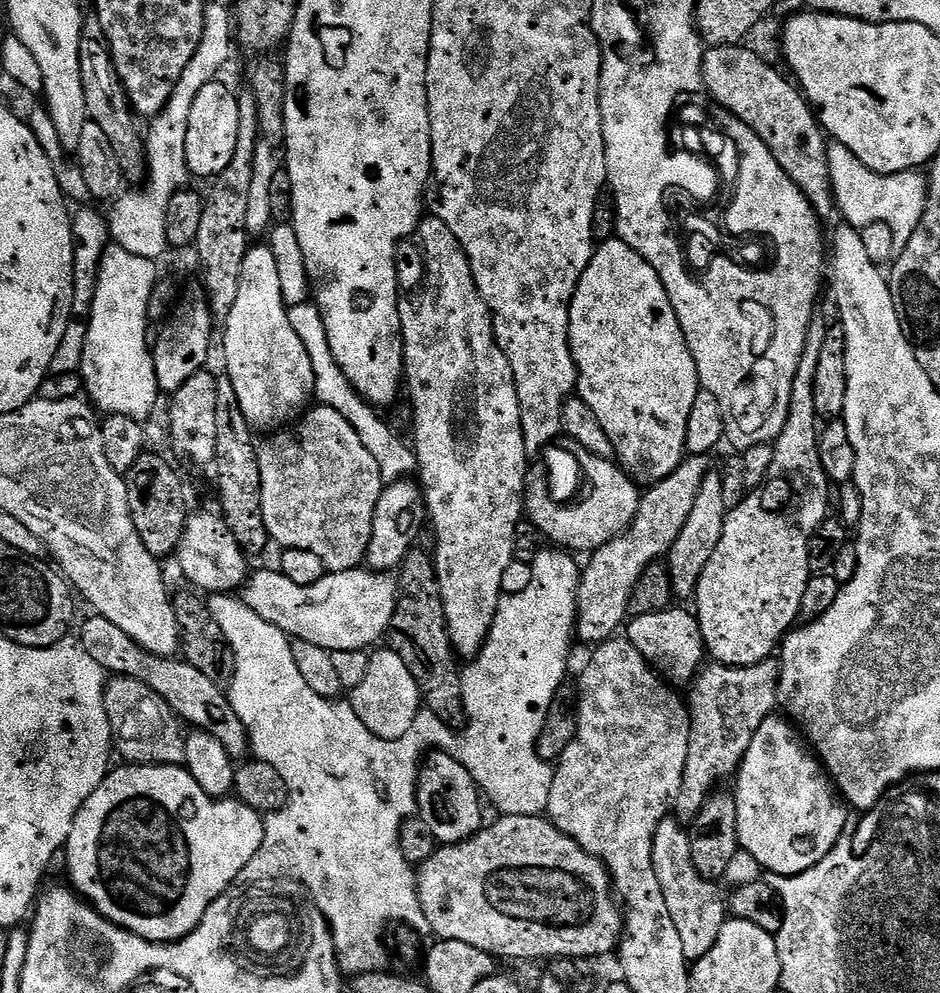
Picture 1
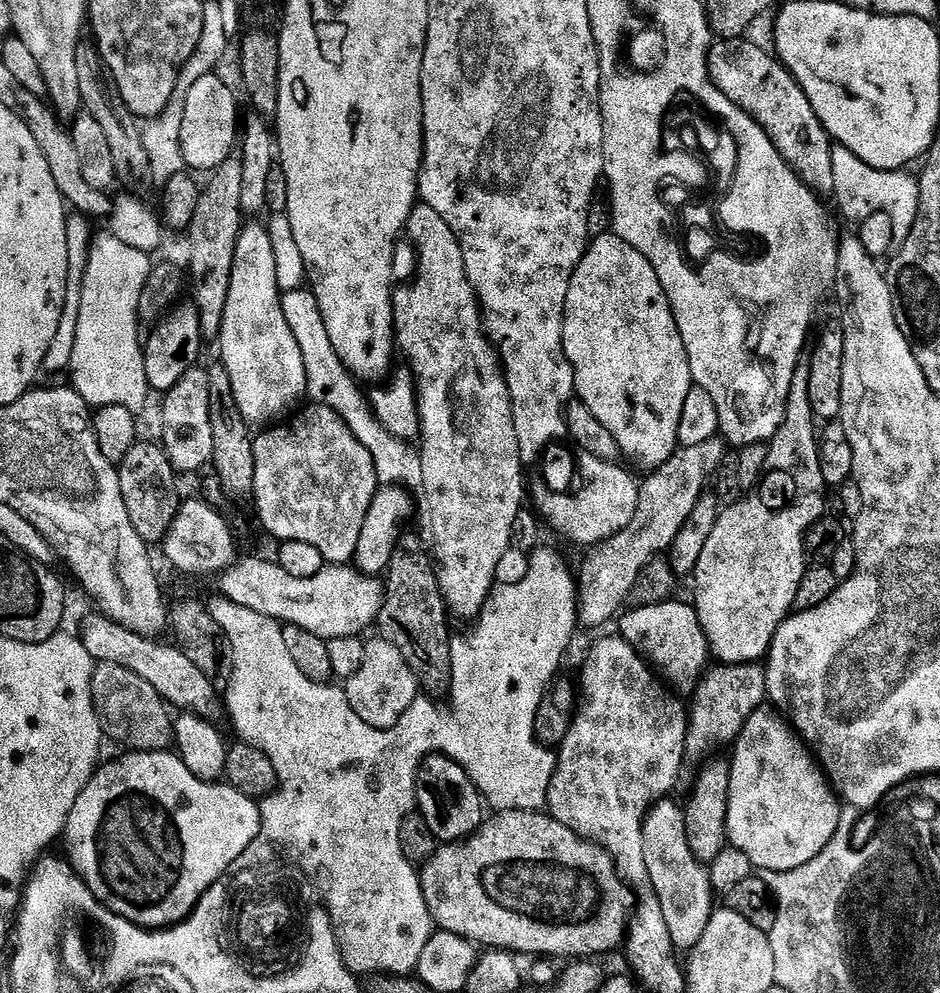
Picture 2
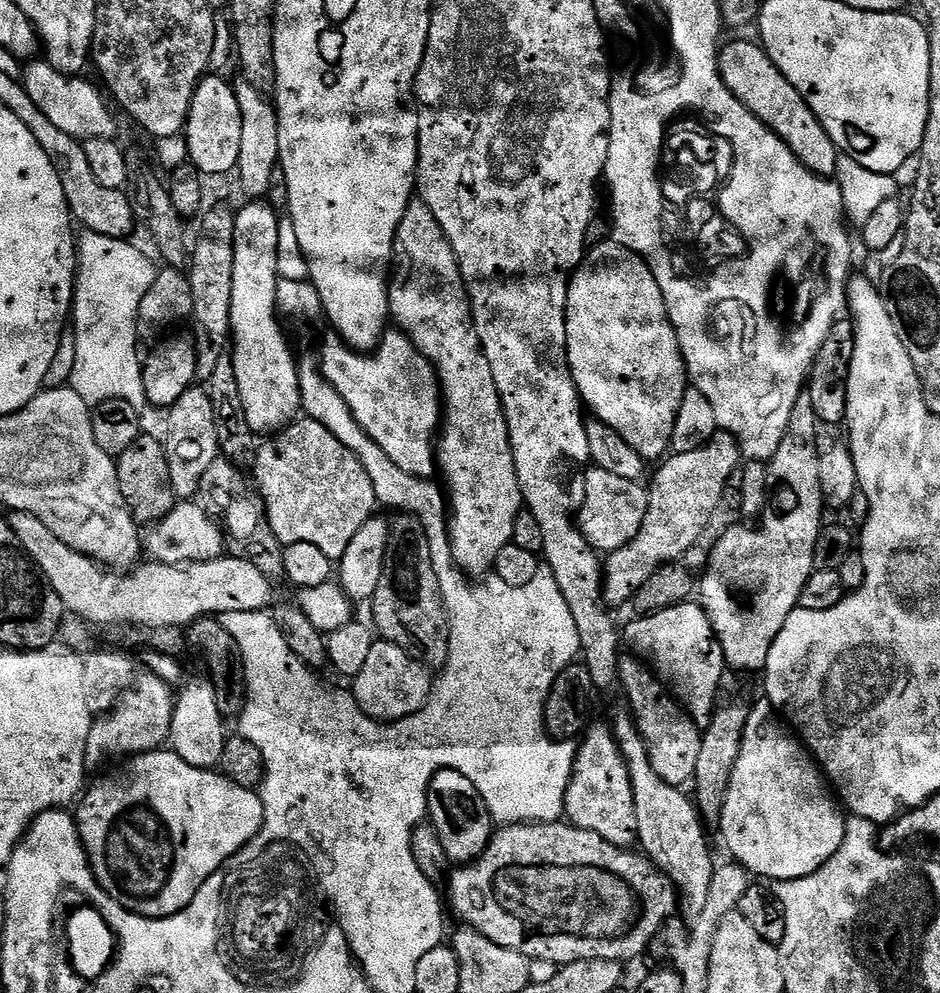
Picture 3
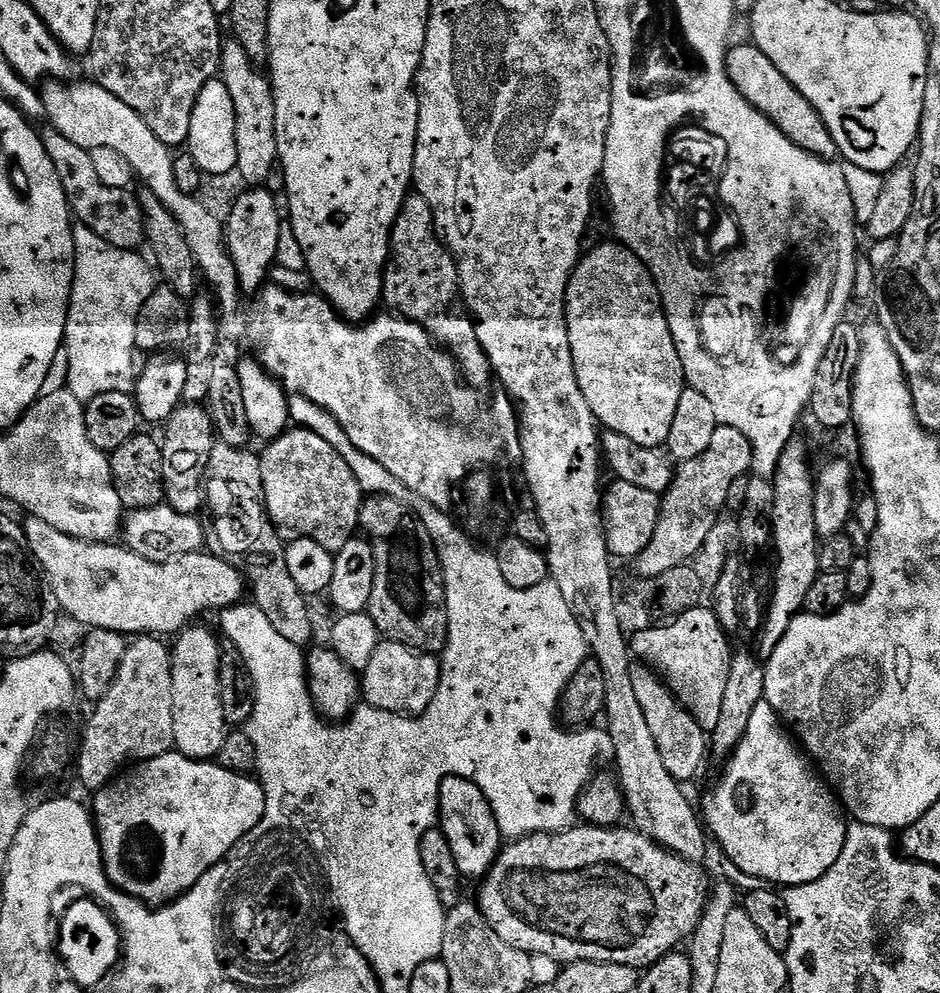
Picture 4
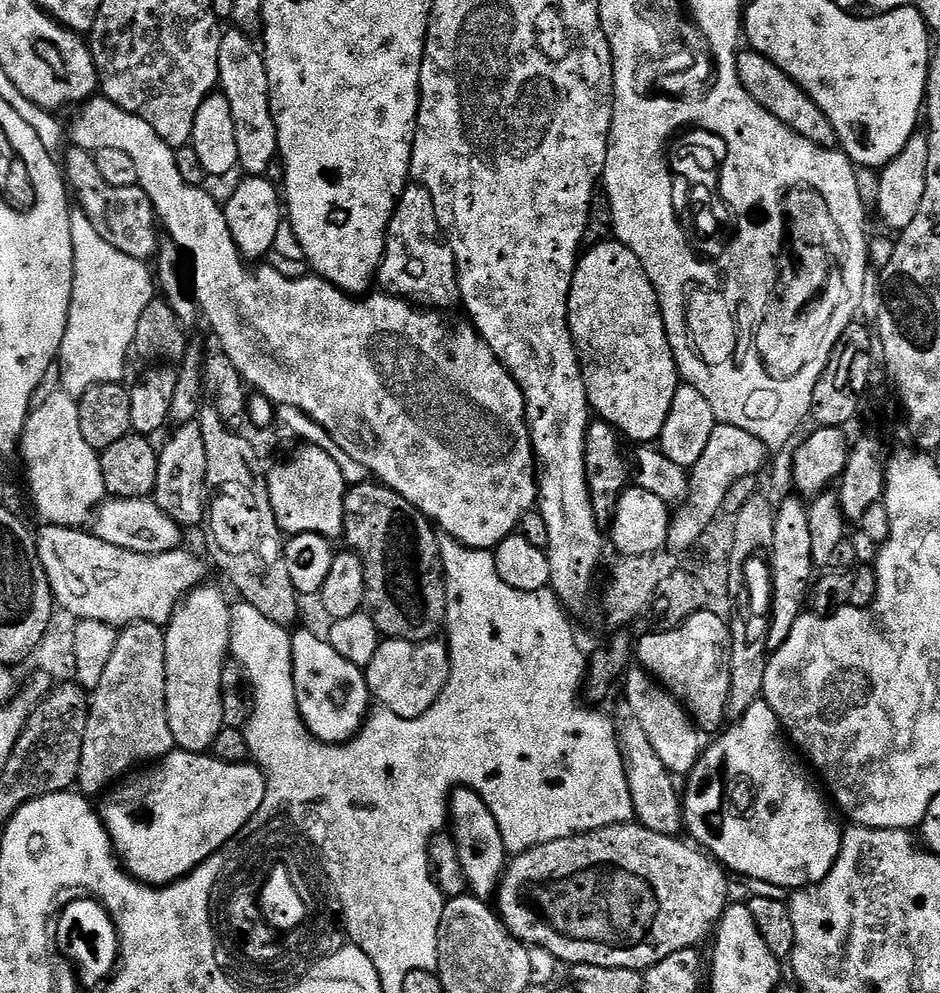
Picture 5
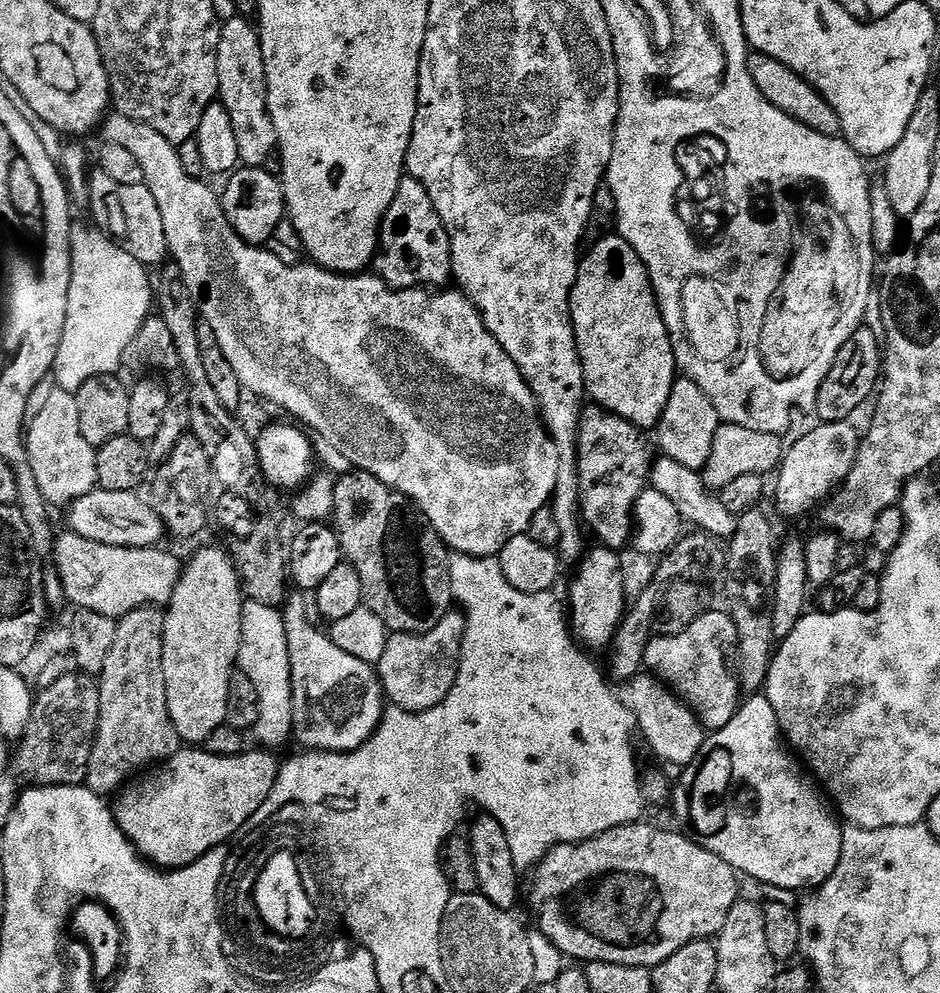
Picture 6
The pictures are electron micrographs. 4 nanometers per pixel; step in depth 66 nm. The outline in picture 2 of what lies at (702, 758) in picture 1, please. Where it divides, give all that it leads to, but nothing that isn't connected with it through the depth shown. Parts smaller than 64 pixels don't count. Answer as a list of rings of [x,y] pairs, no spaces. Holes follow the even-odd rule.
[[[759,663],[713,667],[690,704],[691,743],[696,745],[712,744],[715,740],[735,741],[746,722],[765,703],[767,695],[768,673],[762,670]],[[756,680],[760,680],[760,688],[752,688]]]

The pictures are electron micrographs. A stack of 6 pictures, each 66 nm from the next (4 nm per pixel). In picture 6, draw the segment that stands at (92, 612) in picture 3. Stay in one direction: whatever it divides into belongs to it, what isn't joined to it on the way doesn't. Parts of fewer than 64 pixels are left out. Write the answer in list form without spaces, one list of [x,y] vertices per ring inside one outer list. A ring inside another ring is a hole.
[[[71,530],[57,535],[54,540],[55,571],[60,573],[60,581],[64,587],[64,596],[77,609],[102,614],[106,618],[119,621],[120,617],[136,612],[140,608],[167,605],[171,600],[176,583],[182,575],[182,560],[163,552],[163,547],[127,548],[126,546],[108,546],[102,542],[87,541]]]

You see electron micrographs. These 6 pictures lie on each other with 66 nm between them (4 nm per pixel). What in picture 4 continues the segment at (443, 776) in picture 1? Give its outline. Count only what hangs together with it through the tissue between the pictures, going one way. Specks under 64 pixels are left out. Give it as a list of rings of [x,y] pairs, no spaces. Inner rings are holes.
[[[448,776],[442,782],[438,827],[446,834],[450,850],[454,850],[454,858],[458,862],[461,877],[483,878],[488,875],[502,847],[500,821],[497,809],[492,808],[490,802],[486,802],[486,794],[478,790],[474,781],[461,776]]]

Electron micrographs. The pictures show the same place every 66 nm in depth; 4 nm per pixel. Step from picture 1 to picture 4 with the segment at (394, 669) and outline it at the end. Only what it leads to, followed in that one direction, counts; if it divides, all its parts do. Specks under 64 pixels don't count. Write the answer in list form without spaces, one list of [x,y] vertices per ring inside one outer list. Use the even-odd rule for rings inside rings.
[[[381,639],[374,658],[370,658],[370,666],[362,674],[362,700],[372,708],[395,712],[397,716],[417,717],[434,702],[439,685],[440,660],[435,655]]]

